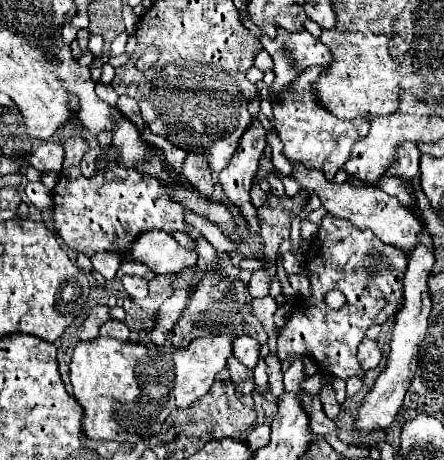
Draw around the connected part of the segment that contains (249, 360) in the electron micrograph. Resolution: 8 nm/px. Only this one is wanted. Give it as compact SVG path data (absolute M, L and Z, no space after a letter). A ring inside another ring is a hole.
M241 334L235 338L235 342L231 346L233 346L233 356L239 362L243 362L247 368L255 368L257 360L259 360L259 350L261 350L261 346L255 338Z

